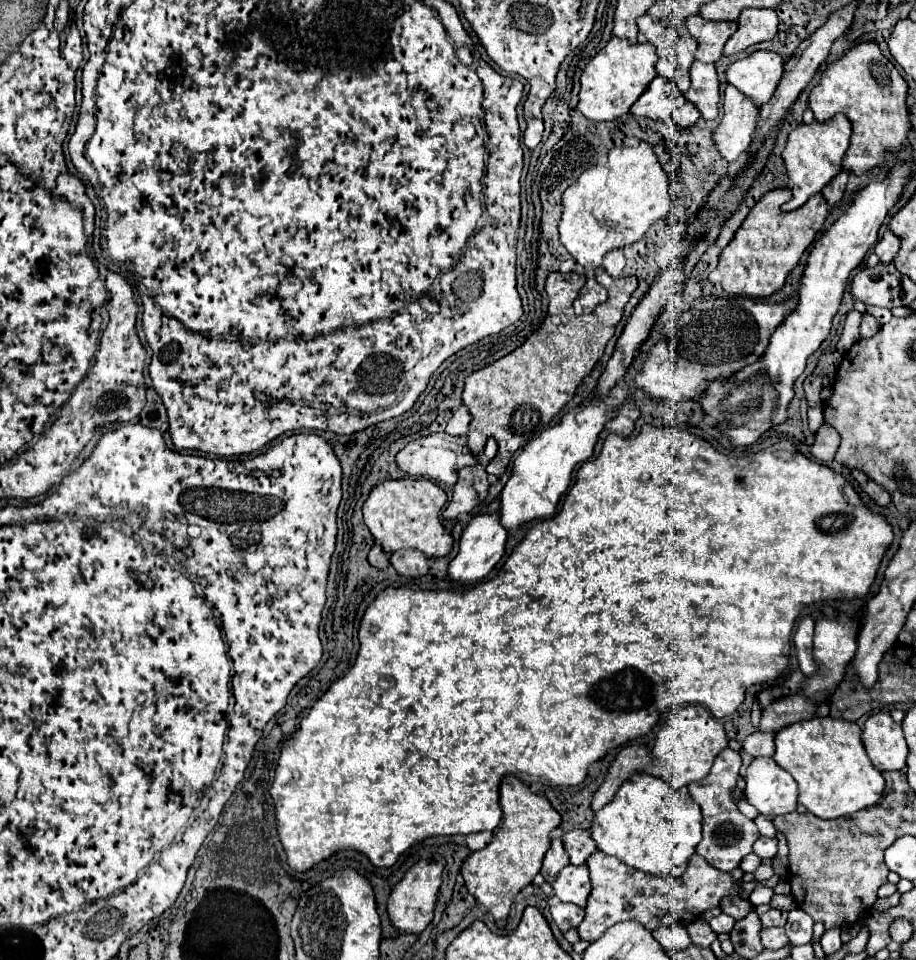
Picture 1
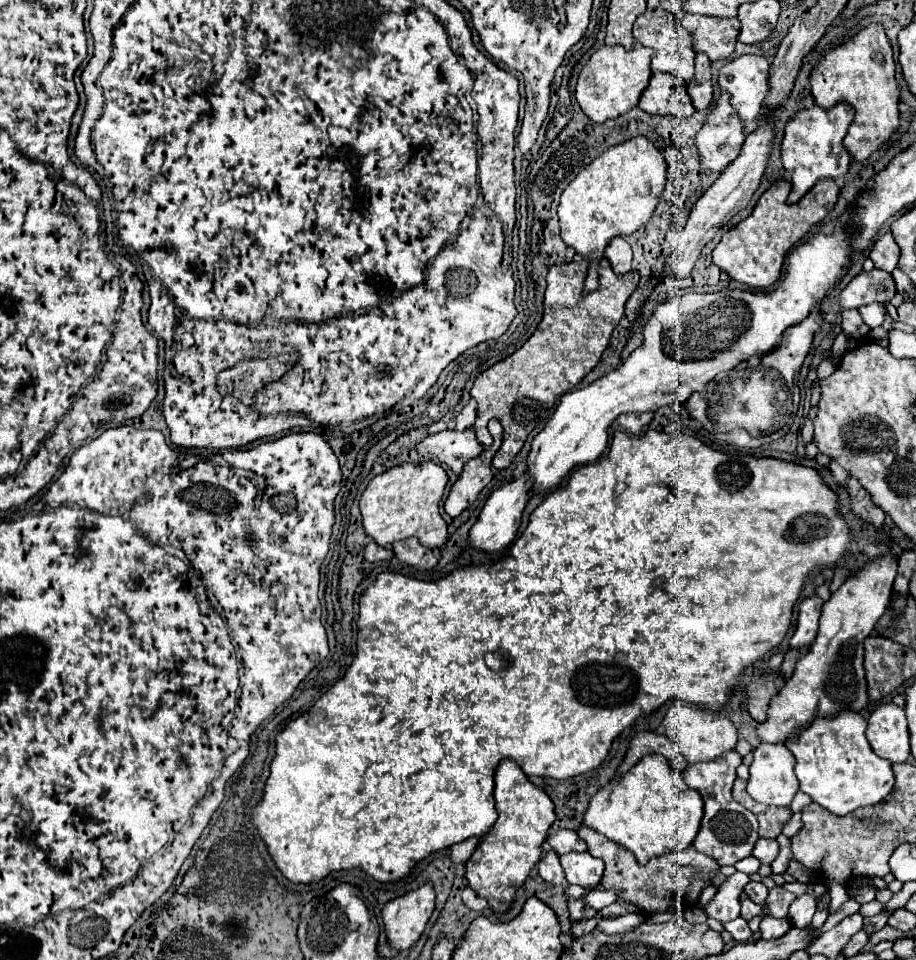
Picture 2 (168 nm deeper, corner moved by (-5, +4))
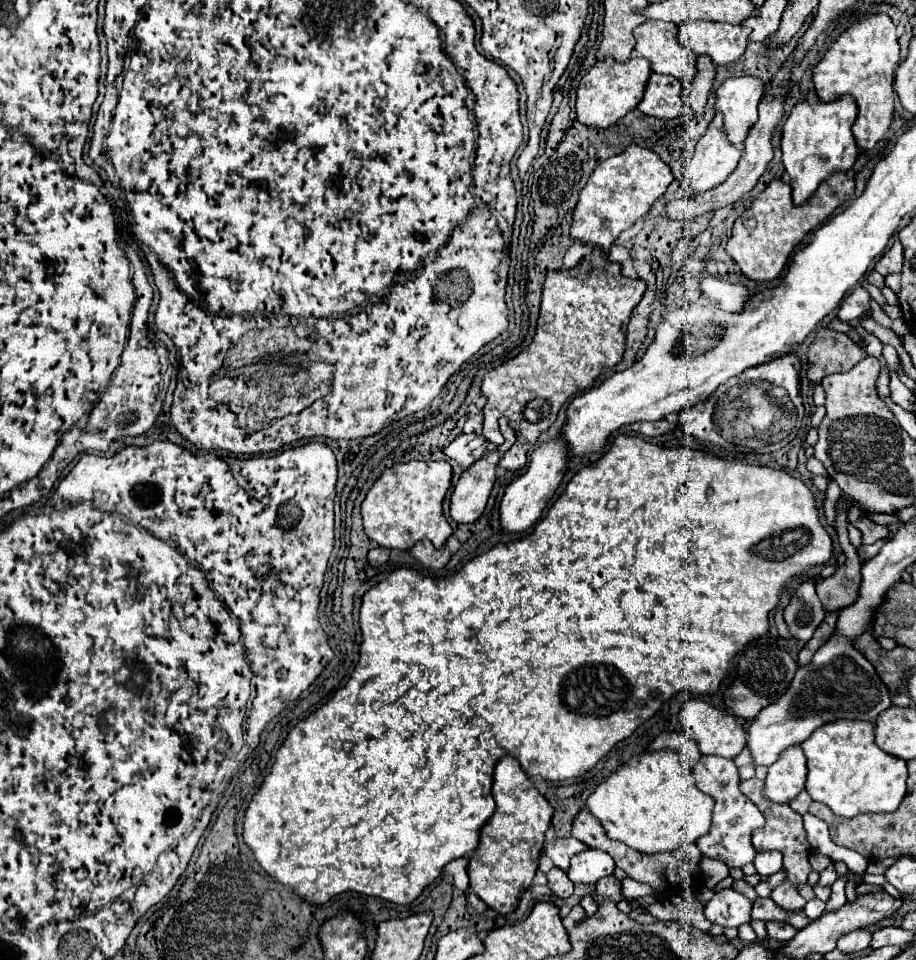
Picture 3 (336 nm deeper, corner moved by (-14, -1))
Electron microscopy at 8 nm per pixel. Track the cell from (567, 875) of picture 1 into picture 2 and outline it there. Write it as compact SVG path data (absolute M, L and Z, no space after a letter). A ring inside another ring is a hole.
M588 852L564 854L560 856L560 862L566 872L566 882L578 884L582 888L596 888L604 872L604 864L598 858L590 856Z

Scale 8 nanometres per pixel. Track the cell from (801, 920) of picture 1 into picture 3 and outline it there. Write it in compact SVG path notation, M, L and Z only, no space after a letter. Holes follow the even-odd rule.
M811 899L811 901L807 901L807 905L805 905L805 915L813 921L813 919L817 919L817 917L821 917L823 915L823 911L825 911L825 901L821 901L821 899Z

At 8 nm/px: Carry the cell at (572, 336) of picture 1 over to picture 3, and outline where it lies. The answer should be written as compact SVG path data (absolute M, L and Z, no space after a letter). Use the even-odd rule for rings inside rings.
M595 249L593 253L583 257L581 263L573 269L561 269L561 271L547 273L547 279L543 283L537 331L535 331L533 341L517 357L491 369L485 375L483 387L481 387L481 393L487 397L487 403L483 409L485 439L501 439L499 425L497 425L499 417L507 417L509 425L517 433L517 443L501 457L499 467L511 469L511 471L523 469L527 463L529 449L535 447L539 435L543 431L547 431L549 425L557 419L557 413L563 407L563 403L569 397L591 389L593 381L599 377L601 371L611 369L621 361L621 357L625 353L625 333L627 333L629 317L631 317L633 309L639 305L643 293L645 293L645 283L641 279L623 277L619 271L619 265L611 263L605 255L601 255L599 249Z

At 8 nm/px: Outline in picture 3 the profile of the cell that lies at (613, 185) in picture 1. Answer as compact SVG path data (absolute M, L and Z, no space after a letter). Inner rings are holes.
M629 145L623 153L609 157L591 173L587 185L579 193L579 203L571 223L571 237L583 243L599 245L607 253L619 233L643 217L665 193L671 181L673 173L669 165L663 163L655 151L643 149L639 145Z

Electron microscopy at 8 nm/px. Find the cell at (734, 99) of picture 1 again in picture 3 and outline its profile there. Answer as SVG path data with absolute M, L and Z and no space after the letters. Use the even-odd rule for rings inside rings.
M715 115L705 135L697 141L693 155L685 161L685 179L681 189L689 195L697 195L721 185L733 173L739 153L739 149L727 145L723 117Z

